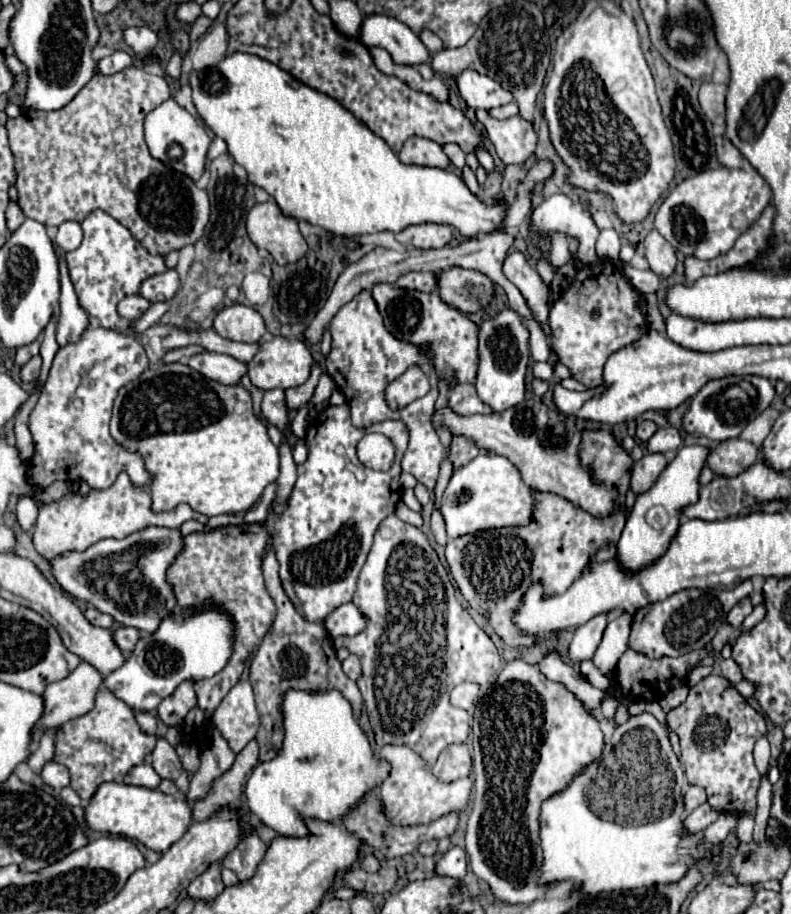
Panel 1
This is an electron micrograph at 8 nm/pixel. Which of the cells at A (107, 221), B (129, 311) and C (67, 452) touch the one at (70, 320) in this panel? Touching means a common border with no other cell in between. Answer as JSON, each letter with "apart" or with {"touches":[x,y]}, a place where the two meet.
{"A":{"touches":[75,290]},"B":"apart","C":{"touches":[78,339]}}

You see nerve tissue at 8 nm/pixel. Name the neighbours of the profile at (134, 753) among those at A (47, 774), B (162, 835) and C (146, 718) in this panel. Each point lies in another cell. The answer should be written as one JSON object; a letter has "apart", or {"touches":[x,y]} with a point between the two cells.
{"A":{"touches":[65,767]},"B":{"touches":[99,786]},"C":{"touches":[139,725]}}

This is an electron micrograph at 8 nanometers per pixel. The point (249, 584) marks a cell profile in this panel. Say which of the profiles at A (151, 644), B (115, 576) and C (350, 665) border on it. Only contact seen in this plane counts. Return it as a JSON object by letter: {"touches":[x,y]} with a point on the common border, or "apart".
{"A":{"touches":[235,633]},"B":{"touches":[168,567]},"C":"apart"}

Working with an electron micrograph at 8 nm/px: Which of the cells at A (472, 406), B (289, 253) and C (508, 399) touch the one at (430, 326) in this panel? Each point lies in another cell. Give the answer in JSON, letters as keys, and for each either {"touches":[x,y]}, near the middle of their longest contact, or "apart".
{"A":{"touches":[462,382]},"B":"apart","C":{"touches":[477,354]}}

